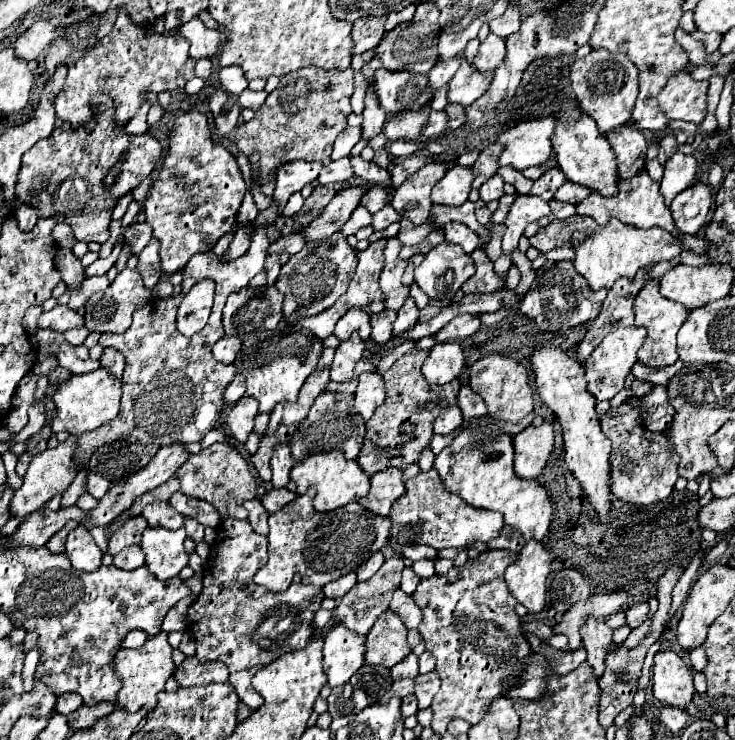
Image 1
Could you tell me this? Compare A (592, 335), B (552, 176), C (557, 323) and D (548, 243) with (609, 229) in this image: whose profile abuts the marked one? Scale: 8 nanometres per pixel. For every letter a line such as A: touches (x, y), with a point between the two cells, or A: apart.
A: touches (627, 278)
B: apart
C: touches (586, 279)
D: touches (582, 233)

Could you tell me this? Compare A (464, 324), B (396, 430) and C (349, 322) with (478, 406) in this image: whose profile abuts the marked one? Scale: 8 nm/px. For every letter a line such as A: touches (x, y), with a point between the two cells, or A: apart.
A: apart
B: touches (457, 394)
C: apart

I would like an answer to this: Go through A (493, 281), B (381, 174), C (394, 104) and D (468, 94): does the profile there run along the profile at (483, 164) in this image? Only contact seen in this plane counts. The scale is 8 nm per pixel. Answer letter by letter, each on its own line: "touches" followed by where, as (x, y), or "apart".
A: apart
B: apart
C: apart
D: apart

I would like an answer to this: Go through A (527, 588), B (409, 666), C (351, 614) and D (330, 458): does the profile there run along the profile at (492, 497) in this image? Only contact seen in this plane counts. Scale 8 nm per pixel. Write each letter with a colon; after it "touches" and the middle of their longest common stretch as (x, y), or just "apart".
A: touches (534, 539)
B: apart
C: apart
D: apart

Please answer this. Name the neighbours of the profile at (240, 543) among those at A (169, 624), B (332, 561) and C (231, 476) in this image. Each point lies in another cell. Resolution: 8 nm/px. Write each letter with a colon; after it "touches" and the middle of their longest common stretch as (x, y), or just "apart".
A: touches (187, 611)
B: touches (291, 579)
C: touches (234, 518)

